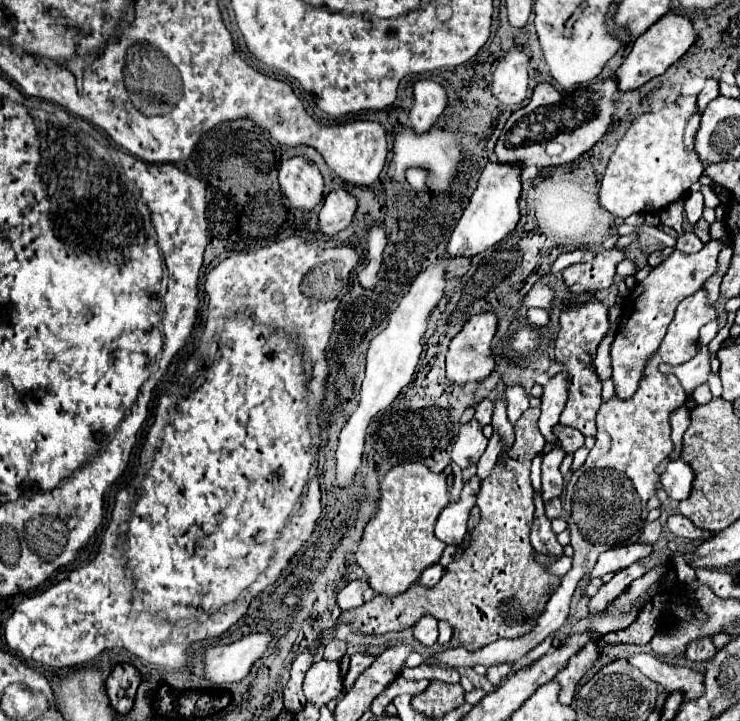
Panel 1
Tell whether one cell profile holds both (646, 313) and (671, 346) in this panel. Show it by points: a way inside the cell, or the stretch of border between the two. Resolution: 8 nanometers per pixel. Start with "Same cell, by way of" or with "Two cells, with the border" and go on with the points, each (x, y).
Two cells, with the border (637, 389), (645, 369), (645, 364), (648, 363), (648, 359), (660, 347), (661, 342), (666, 336), (669, 324), (675, 315), (676, 307), (678, 307)

